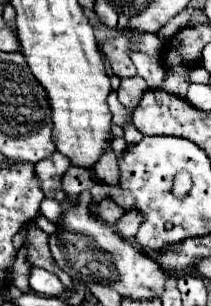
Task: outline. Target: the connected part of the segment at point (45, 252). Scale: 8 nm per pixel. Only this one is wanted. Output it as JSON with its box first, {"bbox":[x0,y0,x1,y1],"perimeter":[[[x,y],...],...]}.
{"bbox":[24,222,62,278],"perimeter":[[[34,222],[26,224],[24,228],[26,228],[26,240],[24,242],[28,246],[28,254],[26,254],[28,262],[32,266],[44,268],[44,270],[62,278],[62,270],[58,270],[58,266],[50,254],[50,248],[48,248],[48,234],[42,232],[40,228],[36,228]]]}

